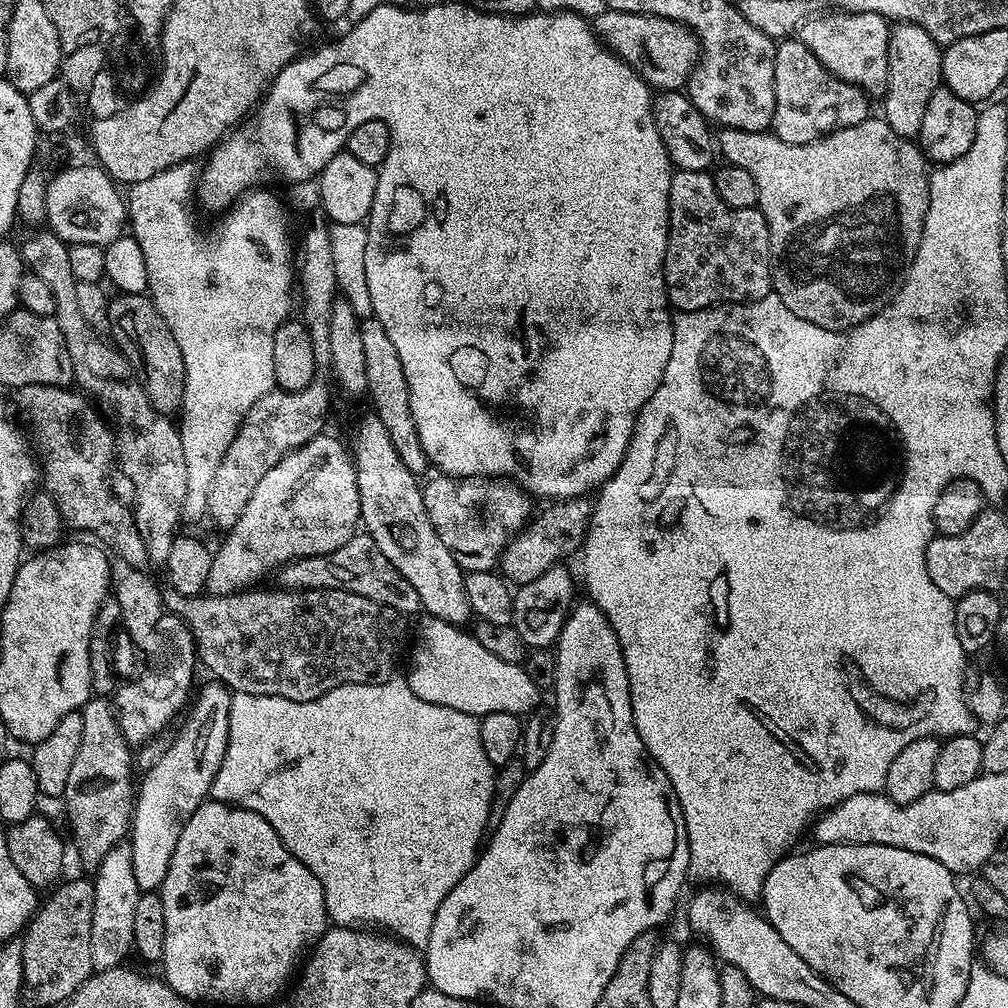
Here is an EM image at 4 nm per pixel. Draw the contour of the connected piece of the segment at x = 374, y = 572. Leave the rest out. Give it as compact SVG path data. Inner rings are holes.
M357 534L346 542L346 546L338 546L329 556L307 556L301 560L291 560L279 569L278 577L285 589L303 590L306 588L341 588L354 594L362 594L362 598L370 598L374 602L382 602L382 606L390 606L405 614L421 611L418 590L390 566L386 554L378 550L378 542L366 534Z

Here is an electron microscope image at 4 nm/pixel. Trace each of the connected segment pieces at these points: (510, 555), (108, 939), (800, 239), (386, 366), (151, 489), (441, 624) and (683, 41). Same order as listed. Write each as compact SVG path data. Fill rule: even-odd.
M574 496L570 506L548 506L544 513L537 515L531 524L512 539L500 555L498 571L509 585L519 586L542 578L546 570L557 567L567 556L581 551L592 524L593 501L588 496ZM560 507L560 508L556 508ZM572 507L572 508L568 508Z
M121 842L106 854L94 870L94 918L90 918L90 962L93 969L105 972L108 968L119 968L125 963L128 952L133 951L134 909L138 907L141 890L134 878L132 845Z
M869 118L858 122L858 126L840 128L837 132L831 132L829 136L823 136L821 140L815 140L809 144L795 144L794 142L782 142L771 131L751 132L750 130L734 130L733 128L720 128L718 132L718 152L729 164L742 166L754 178L754 184L758 186L758 202L756 207L760 209L766 218L770 230L770 254L772 255L772 290L775 296L798 318L806 318L806 322L814 322L814 326L822 326L822 330L834 330L847 333L849 328L861 327L866 321L871 320L874 314L885 311L888 305L895 301L898 290L903 288L904 281L909 279L912 263L920 251L920 239L926 222L926 210L930 206L930 190L928 189L928 177L930 164L926 159L919 143L913 142L907 136L894 134L890 126L883 118Z
M375 318L365 319L360 325L360 330L362 347L366 354L366 396L367 399L372 399L371 411L386 428L386 434L390 434L390 442L394 445L394 450L398 450L402 466L406 466L406 470L411 472L423 474L424 471L429 471L430 465L426 452L422 450L422 442L418 442L418 430L410 414L410 396L402 374L402 364L398 362L398 350L394 350L394 342L390 342L386 330L382 330Z
M51 230L33 232L36 233L26 237L24 244L19 245L20 256L24 259L27 271L38 274L38 278L42 278L46 287L54 292L54 316L58 330L62 330L62 338L66 338L72 379L79 391L95 401L114 429L118 468L124 471L123 479L130 485L130 496L132 492L136 499L132 517L138 526L138 534L142 534L142 542L146 542L149 561L153 565L163 566L166 558L170 558L170 546L176 541L176 527L182 524L180 511L188 489L180 429L167 415L159 413L151 405L128 361L112 340L104 336L103 340L101 333L90 322L86 322L78 307L77 283L70 271L68 245Z
M427 614L420 618L416 637L410 640L412 657L408 660L404 679L422 702L450 706L450 710L462 710L462 714L477 718L499 712L523 717L537 711L539 704L536 703L542 696L542 689L530 682L530 674L526 674L521 665L507 664L496 658L463 627Z
M608 8L594 19L594 31L608 51L640 73L640 77L656 90L683 89L700 60L700 43L696 35L670 18Z

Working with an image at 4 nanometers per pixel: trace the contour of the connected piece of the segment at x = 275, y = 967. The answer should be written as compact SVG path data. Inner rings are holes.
M211 798L205 799L190 814L186 826L182 826L178 846L174 846L174 858L170 858L170 870L158 891L166 918L162 979L177 994L193 1002L268 1004L272 999L275 1001L292 967L294 972L306 950L311 949L330 924L322 882L289 856L282 838L264 823L262 814Z

